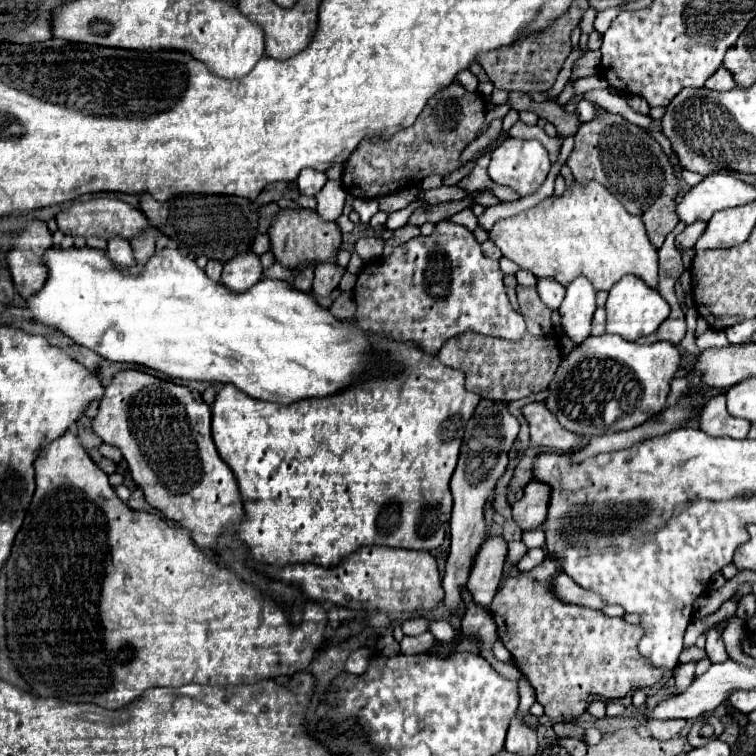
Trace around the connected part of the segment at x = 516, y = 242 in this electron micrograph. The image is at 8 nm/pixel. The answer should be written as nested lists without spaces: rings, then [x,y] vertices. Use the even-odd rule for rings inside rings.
[[[572,181],[572,189],[566,187],[562,195],[552,195],[532,209],[496,221],[488,235],[506,259],[532,271],[536,277],[554,277],[562,285],[568,285],[578,275],[586,275],[596,291],[610,291],[610,287],[626,273],[644,279],[650,287],[656,287],[658,283],[658,251],[652,243],[648,243],[642,221],[636,215],[630,215],[624,205],[598,181],[588,181],[584,185]]]

